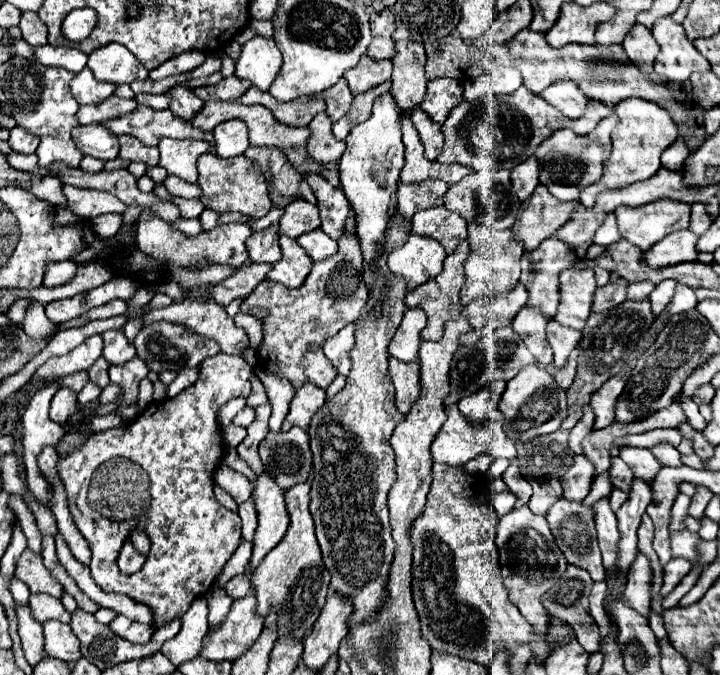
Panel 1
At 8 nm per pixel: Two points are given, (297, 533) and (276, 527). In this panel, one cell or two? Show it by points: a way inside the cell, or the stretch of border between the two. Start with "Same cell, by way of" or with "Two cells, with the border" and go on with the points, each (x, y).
Two cells, with the border (251, 572), (257, 568), (257, 565), (264, 559), (264, 556), (280, 543), (280, 540), (288, 531), (290, 515), (286, 506), (285, 491)

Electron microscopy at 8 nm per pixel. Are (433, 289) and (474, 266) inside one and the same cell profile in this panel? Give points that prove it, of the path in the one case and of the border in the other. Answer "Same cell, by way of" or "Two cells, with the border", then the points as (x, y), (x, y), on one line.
Two cells, with the border (461, 307), (459, 293), (462, 289), (465, 280), (464, 262), (466, 261), (466, 258), (469, 254), (469, 242), (467, 239)

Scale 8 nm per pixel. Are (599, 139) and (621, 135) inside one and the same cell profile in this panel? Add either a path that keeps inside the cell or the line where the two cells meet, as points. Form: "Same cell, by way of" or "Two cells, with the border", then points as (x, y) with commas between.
Two cells, with the border (581, 191), (593, 183), (593, 181), (599, 180), (604, 162), (610, 157), (612, 151), (611, 133), (617, 124), (617, 116), (614, 114)

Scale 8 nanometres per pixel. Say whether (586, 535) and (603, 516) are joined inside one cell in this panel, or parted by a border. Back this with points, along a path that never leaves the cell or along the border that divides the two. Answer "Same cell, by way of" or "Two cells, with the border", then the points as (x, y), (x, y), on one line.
Two cells, with the border (591, 506), (593, 510), (593, 519), (595, 522), (598, 544), (602, 553), (604, 566), (607, 568), (608, 572)

